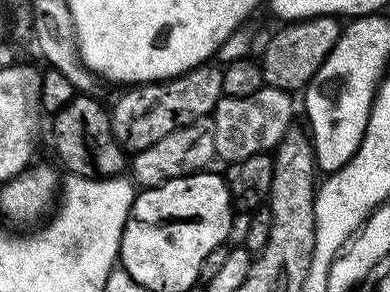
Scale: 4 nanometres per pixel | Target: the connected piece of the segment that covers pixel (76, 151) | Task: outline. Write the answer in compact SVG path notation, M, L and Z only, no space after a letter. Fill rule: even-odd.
M93 94L74 95L73 100L52 117L53 148L66 173L87 179L107 179L126 171L127 153L119 146L111 130L109 108L101 105L95 97Z

